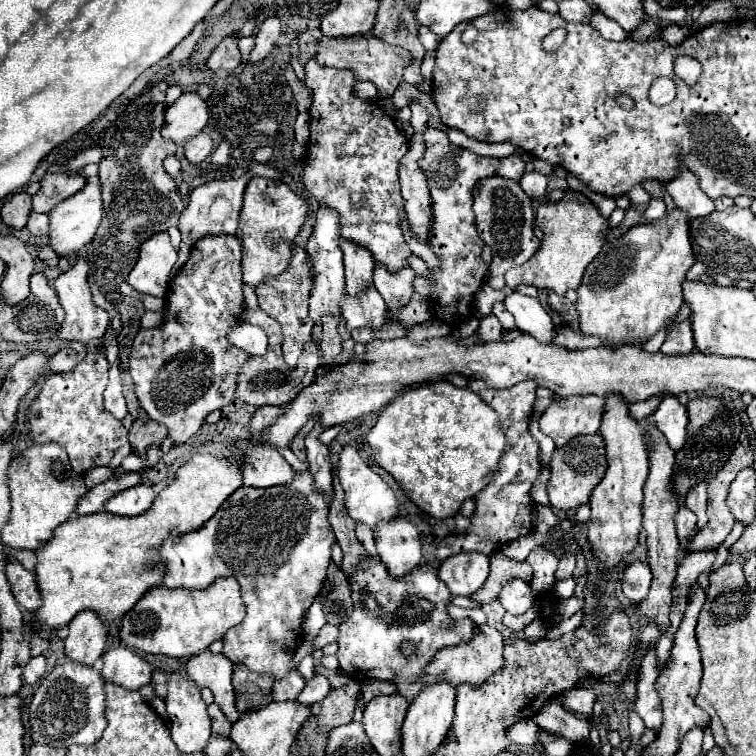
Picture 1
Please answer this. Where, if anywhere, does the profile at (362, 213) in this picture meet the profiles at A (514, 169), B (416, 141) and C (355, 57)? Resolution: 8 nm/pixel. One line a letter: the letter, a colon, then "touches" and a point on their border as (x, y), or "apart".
A: apart
B: touches (397, 176)
C: touches (336, 67)

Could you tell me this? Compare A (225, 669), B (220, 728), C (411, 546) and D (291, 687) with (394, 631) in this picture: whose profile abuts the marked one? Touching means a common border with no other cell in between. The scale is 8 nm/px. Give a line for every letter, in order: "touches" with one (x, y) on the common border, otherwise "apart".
A: apart
B: apart
C: touches (396, 577)
D: apart

